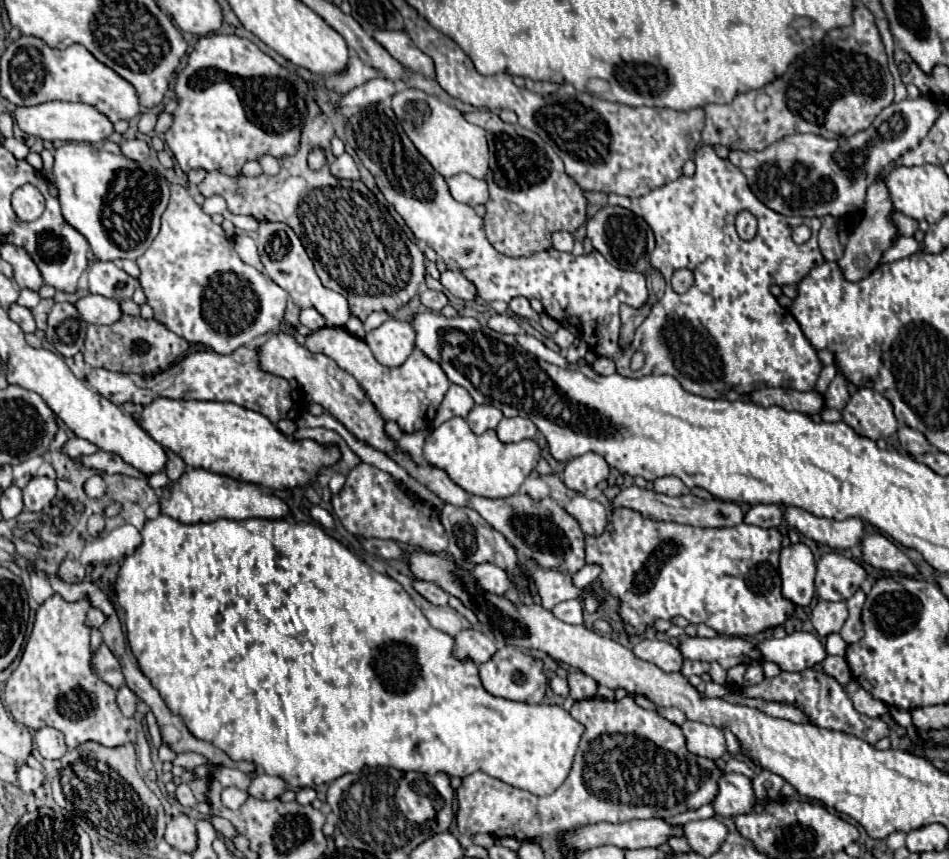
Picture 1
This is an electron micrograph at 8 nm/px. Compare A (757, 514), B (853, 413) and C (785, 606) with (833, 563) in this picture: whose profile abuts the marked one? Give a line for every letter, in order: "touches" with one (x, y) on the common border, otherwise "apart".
A: apart
B: apart
C: apart

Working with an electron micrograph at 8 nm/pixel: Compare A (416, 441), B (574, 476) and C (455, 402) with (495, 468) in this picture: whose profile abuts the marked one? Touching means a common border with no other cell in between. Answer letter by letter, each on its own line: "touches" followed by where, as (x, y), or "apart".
A: touches (423, 447)
B: apart
C: touches (448, 419)

